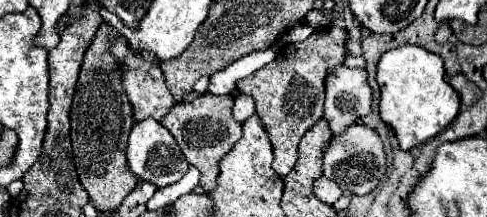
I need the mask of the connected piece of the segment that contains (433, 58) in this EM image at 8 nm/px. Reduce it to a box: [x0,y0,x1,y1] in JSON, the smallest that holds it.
[377,46,459,150]

